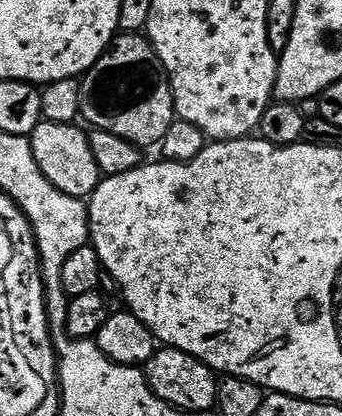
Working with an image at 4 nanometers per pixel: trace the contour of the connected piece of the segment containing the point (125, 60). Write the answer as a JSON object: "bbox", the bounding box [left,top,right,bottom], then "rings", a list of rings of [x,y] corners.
{"bbox":[80,33,178,149],"rings":[[[140,33],[117,34],[104,51],[104,56],[80,79],[80,92],[80,113],[85,124],[92,123],[90,125],[93,128],[116,134],[130,143],[135,143],[141,149],[155,148],[159,145],[166,137],[166,129],[170,129],[172,122],[178,118],[168,72],[164,70],[152,44]]]}

